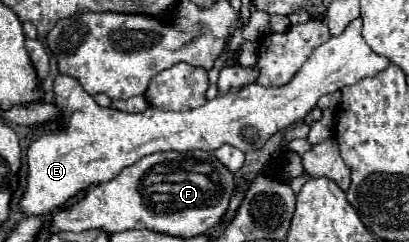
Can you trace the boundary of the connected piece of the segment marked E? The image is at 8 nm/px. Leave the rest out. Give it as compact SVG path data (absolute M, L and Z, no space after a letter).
M356 18L354 22L350 22L350 26L340 36L332 36L328 42L320 44L310 54L310 58L300 68L300 72L292 78L292 82L288 82L286 86L270 88L270 86L260 86L260 84L246 84L240 90L230 90L228 94L216 96L214 100L206 102L204 106L198 106L198 108L186 110L186 112L168 112L168 110L150 106L146 112L128 114L128 112L120 112L114 108L102 108L80 86L80 82L76 82L76 78L72 78L68 74L58 74L54 80L56 106L62 110L62 118L68 122L68 128L66 130L62 128L60 132L44 134L36 142L30 144L30 148L26 152L28 168L30 168L28 170L28 190L26 190L24 198L20 200L22 212L30 214L30 216L48 214L48 210L62 206L76 192L80 192L92 184L100 184L100 182L108 182L108 180L116 178L116 174L120 174L120 170L132 166L142 156L148 156L154 152L166 152L166 150L186 152L186 150L194 150L194 148L216 150L224 144L232 144L232 146L240 148L242 152L260 148L278 130L284 130L284 128L292 126L294 122L300 122L316 106L320 96L332 94L344 86L356 84L358 80L366 78L366 76L374 76L390 64L388 58L374 54L366 46L366 42L360 36L360 30L362 30L362 20Z

